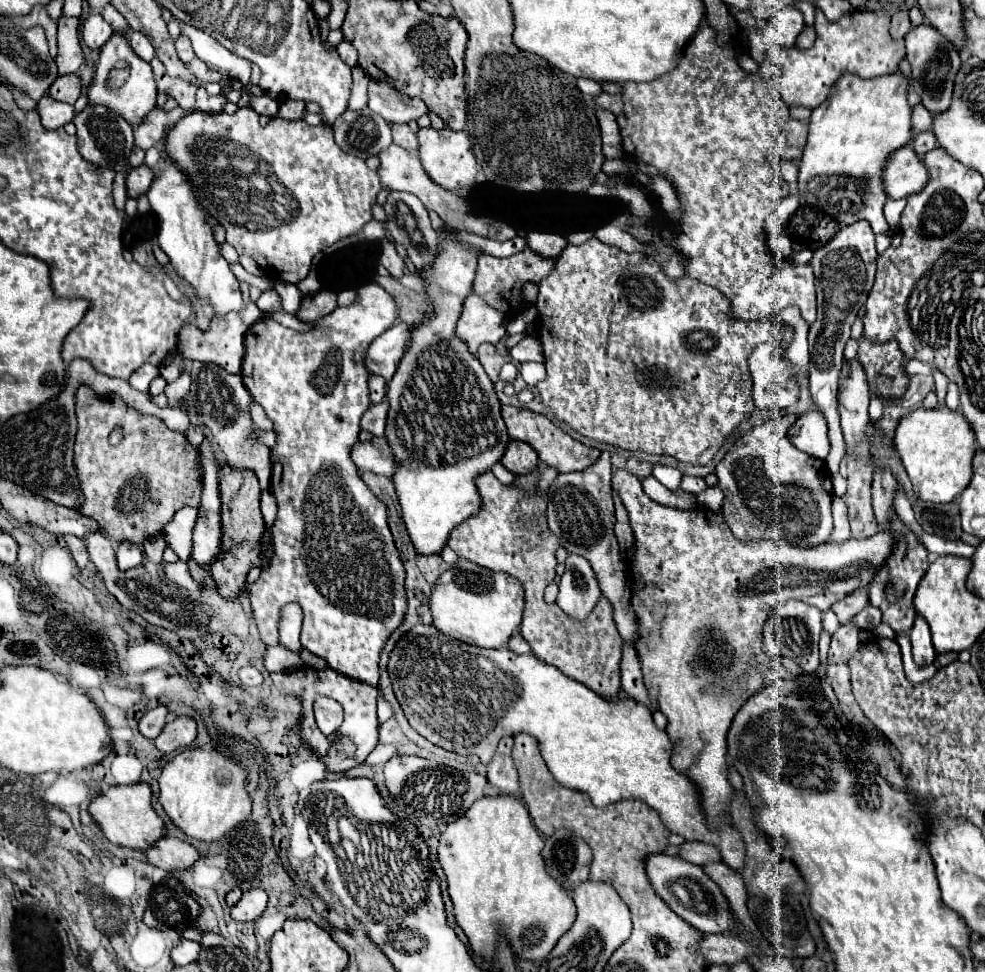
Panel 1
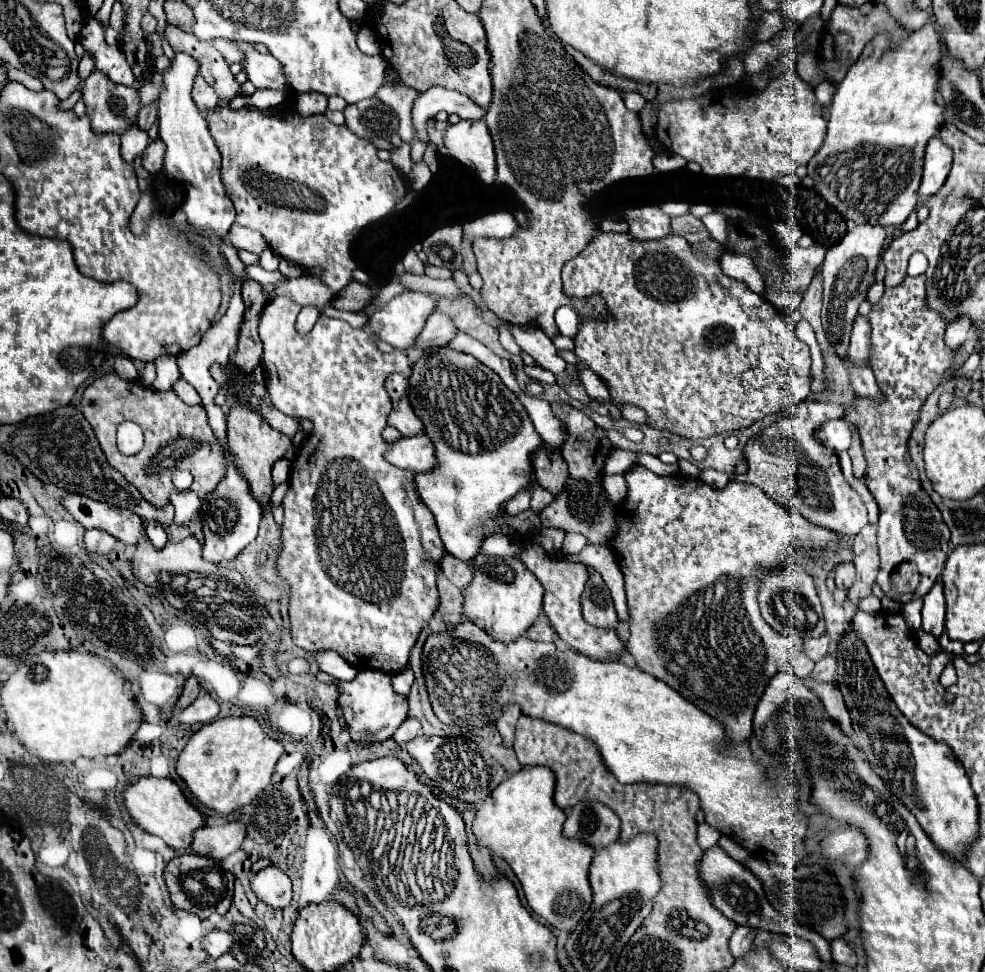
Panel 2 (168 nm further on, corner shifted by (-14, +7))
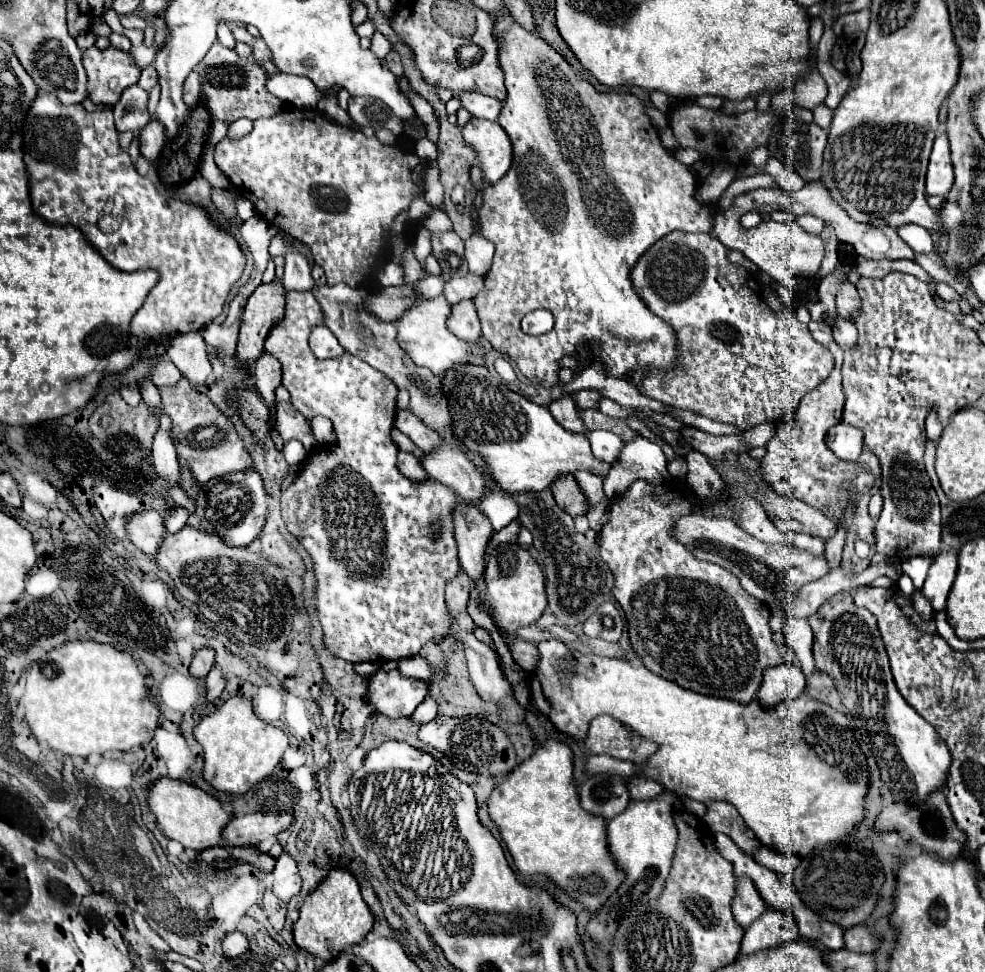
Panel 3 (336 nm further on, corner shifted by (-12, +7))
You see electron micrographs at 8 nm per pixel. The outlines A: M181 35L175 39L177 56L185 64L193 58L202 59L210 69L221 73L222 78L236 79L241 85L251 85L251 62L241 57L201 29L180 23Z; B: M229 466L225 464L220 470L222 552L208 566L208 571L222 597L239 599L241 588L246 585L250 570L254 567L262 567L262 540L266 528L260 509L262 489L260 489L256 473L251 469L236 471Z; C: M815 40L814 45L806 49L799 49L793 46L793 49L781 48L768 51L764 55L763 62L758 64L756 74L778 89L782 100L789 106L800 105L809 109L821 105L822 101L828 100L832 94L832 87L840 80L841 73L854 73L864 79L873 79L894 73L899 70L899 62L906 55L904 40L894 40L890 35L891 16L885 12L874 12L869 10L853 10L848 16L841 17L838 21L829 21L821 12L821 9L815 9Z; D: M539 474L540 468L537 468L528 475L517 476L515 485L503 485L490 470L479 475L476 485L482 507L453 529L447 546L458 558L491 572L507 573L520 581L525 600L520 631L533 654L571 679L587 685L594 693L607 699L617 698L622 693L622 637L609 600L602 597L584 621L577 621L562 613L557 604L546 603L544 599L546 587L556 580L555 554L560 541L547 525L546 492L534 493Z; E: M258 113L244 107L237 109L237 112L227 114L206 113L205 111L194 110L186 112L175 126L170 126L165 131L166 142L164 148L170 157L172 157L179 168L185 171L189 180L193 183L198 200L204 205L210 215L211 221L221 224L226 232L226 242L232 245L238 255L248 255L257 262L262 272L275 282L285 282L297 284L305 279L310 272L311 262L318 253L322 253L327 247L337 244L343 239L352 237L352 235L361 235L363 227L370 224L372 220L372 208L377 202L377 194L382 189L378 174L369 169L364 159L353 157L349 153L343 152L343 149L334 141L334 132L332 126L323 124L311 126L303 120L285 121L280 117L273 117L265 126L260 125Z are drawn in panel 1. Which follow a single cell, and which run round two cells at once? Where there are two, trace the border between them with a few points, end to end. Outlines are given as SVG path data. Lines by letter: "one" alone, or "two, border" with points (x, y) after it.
A: two, border (181, 34), (190, 41), (196, 57)
B: one
C: one
D: one
E: one

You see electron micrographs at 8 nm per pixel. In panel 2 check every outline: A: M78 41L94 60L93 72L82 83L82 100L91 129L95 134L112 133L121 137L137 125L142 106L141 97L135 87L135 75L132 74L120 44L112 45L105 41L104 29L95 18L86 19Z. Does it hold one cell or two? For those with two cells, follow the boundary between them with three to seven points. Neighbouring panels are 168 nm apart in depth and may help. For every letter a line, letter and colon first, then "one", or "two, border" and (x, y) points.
A: two, border (93, 69), (104, 73), (113, 82), (134, 86)

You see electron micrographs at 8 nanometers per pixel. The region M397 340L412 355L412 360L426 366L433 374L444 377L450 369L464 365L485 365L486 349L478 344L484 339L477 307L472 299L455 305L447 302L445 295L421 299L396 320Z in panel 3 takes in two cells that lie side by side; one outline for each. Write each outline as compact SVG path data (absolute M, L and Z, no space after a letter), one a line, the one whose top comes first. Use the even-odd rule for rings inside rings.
M445 295L433 299L421 299L396 320L397 340L412 355L412 360L420 366L426 366L433 374L444 377L450 369L464 365L485 365L486 349L478 343L467 342L449 331L448 318L452 314L452 305Z
M472 299L462 300L452 305L452 314L448 318L449 331L467 342L478 343L484 339L477 307Z

